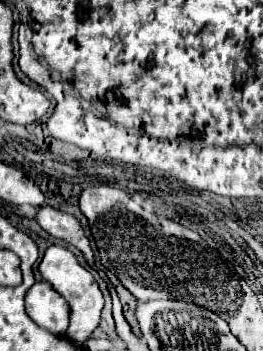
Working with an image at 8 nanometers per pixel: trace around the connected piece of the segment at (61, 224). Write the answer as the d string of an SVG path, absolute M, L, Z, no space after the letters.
M44 203L44 205L38 207L38 211L36 211L36 221L38 221L38 225L40 225L46 233L50 233L52 237L62 239L62 241L66 241L66 243L78 247L78 249L84 253L84 257L88 259L90 265L94 263L94 253L92 253L90 241L88 241L88 237L84 235L84 229L82 229L80 221L78 221L74 215L68 215L68 213L64 213L64 211L54 209L54 207L50 207L50 205Z

